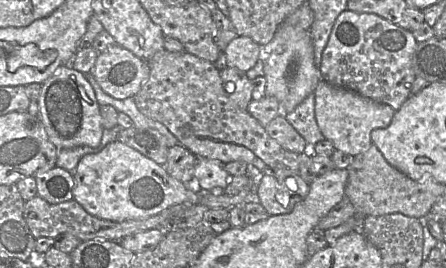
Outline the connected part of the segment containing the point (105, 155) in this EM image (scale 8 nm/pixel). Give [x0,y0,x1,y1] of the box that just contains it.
[73,141,263,222]

